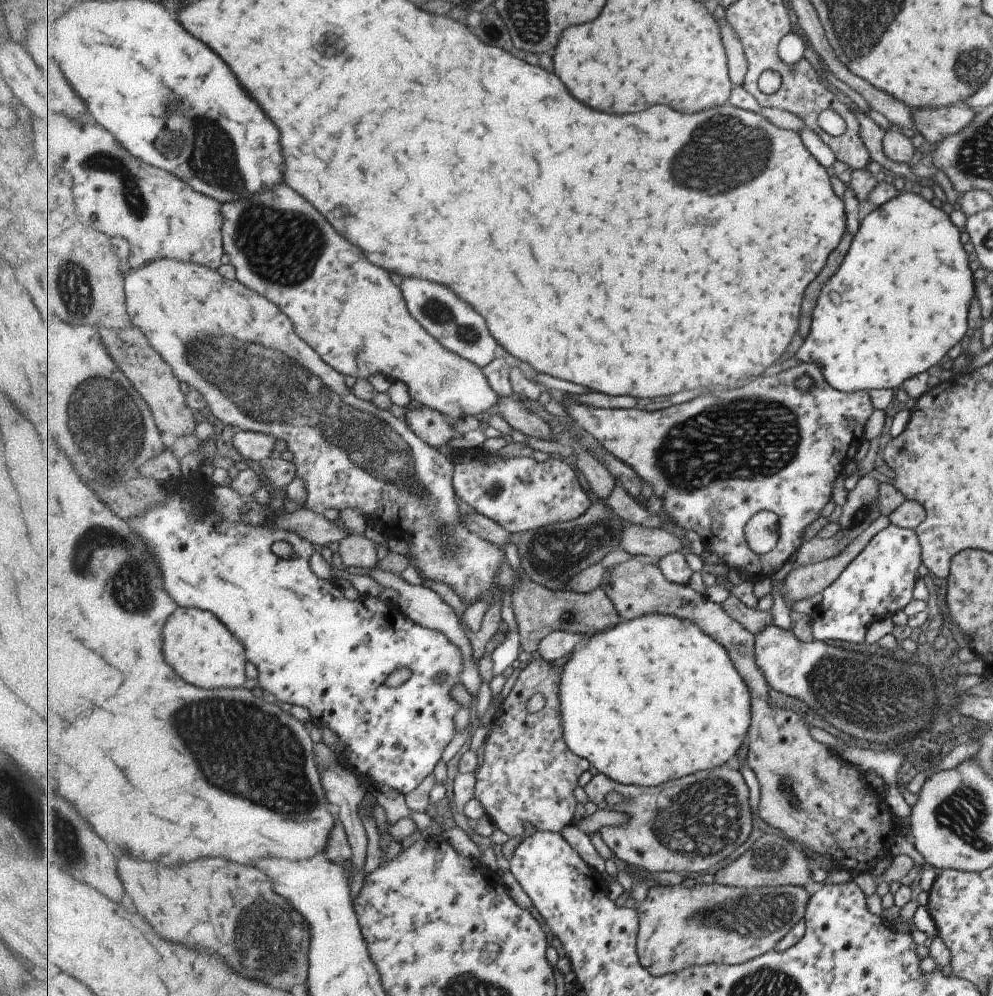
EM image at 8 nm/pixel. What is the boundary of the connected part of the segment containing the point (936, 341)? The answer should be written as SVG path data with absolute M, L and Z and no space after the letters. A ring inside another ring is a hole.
M903 190L898 193L894 198L887 200L874 211L868 213L859 222L858 232L853 236L853 241L844 260L840 263L838 272L824 286L824 290L822 290L822 294L818 298L818 304L814 308L814 314L812 314L810 332L803 338L803 342L806 343L806 362L819 364L825 379L835 389L847 393L868 392L870 389L897 390L905 380L927 372L928 368L940 362L946 356L948 350L958 344L968 332L968 310L970 310L970 302L972 302L975 295L975 281L970 269L972 258L964 232L950 221L947 208L936 202L929 201L919 194L912 193L912 190Z

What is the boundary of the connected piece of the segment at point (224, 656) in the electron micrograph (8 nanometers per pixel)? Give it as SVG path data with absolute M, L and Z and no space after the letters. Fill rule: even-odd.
M178 608L178 616L170 620L166 626L166 656L170 656L170 664L178 668L180 676L190 680L192 684L206 686L206 688L238 688L246 684L246 664L249 657L247 656L245 644L232 634L233 629L226 626L214 612L200 610L200 608Z

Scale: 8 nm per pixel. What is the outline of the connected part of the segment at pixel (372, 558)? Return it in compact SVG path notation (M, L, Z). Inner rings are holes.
M364 534L348 536L342 540L340 554L345 565L365 569L378 565L378 546Z

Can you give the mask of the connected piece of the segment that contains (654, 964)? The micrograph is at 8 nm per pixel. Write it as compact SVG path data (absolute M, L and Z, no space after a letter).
M720 883L696 884L695 887L666 886L654 884L647 899L638 908L641 916L639 932L639 953L642 964L654 976L662 977L670 973L680 973L695 966L711 964L741 965L770 951L806 918L808 904L806 887L796 885L774 885L745 889L727 887Z

